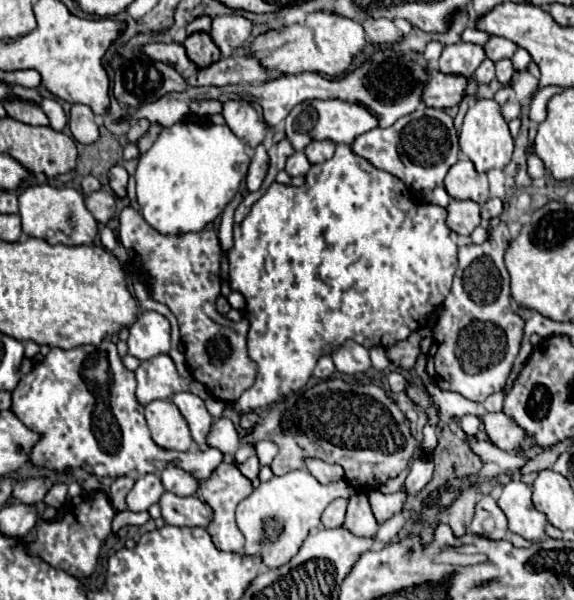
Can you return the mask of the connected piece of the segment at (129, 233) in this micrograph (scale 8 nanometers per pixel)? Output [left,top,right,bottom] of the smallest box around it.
[120,207,256,401]

